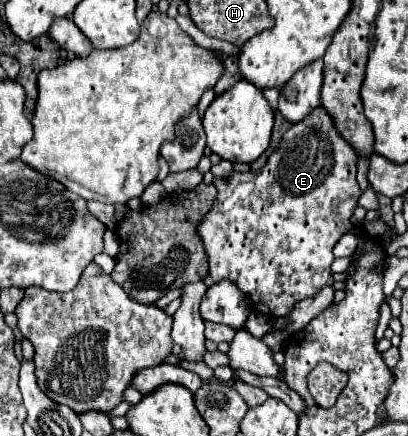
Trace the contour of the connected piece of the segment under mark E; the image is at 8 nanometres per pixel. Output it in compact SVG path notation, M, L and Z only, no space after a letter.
M318 106L282 136L280 146L270 154L268 164L258 170L258 174L234 172L228 180L214 178L218 198L198 226L198 234L208 254L208 276L214 282L224 278L234 282L250 296L254 310L270 318L288 316L296 302L320 292L332 276L332 248L338 238L352 228L350 216L362 194L356 182L356 160L352 146L340 140L340 134L332 128L332 120L328 120L328 114Z

